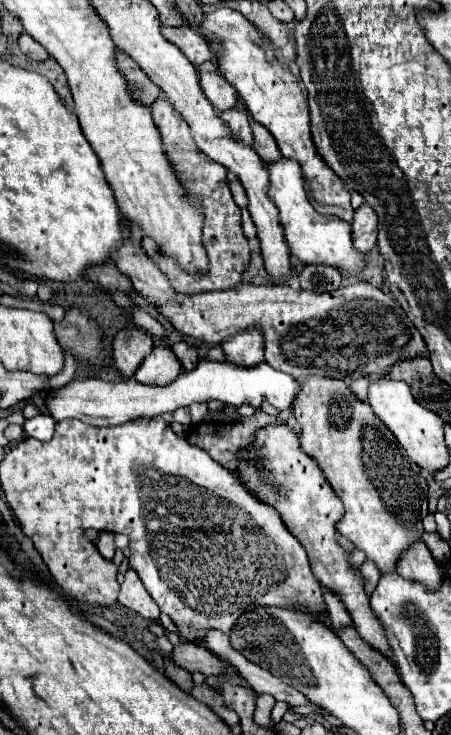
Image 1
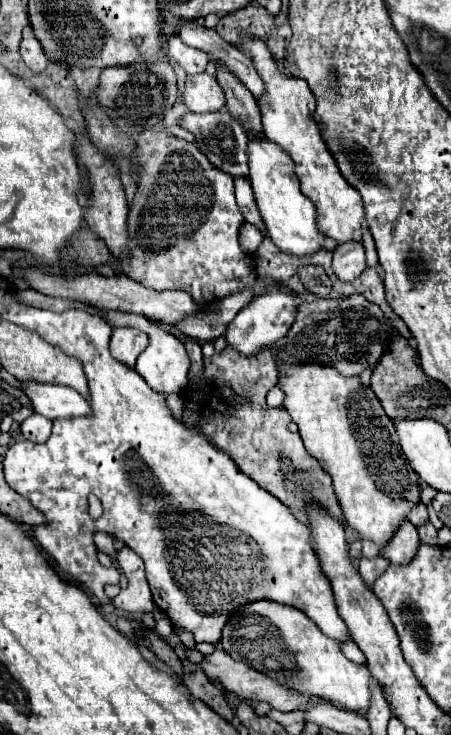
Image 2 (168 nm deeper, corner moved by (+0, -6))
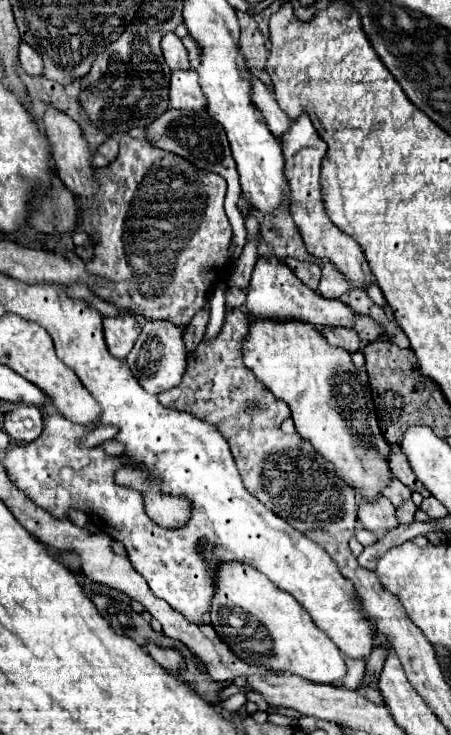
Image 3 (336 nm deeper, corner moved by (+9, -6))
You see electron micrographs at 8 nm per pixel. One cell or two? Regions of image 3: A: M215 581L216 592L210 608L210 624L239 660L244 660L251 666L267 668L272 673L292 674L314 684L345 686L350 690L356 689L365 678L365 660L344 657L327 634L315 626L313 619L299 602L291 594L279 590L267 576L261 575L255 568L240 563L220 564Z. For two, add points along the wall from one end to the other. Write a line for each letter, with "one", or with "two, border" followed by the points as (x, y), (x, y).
A: two, border (344, 657), (346, 673), (334, 685)

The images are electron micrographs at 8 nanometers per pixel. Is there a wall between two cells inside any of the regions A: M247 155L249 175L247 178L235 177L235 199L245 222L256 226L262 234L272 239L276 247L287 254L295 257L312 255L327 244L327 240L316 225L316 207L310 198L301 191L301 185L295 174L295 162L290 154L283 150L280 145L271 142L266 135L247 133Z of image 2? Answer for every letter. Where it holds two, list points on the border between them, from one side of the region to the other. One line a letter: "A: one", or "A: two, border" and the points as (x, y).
A: two, border (246, 179), (251, 186), (255, 206), (265, 226), (266, 235)

